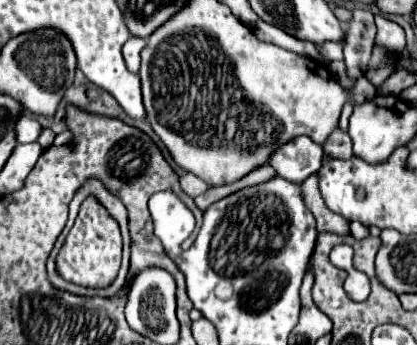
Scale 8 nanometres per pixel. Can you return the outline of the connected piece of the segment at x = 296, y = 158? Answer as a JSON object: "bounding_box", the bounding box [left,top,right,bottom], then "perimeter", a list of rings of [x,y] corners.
{"bounding_box":[270,135,322,183],"perimeter":[[[302,135],[280,147],[272,155],[270,165],[282,179],[302,183],[306,181],[306,177],[314,175],[322,167],[322,159],[322,145],[316,145],[310,137]]]}

